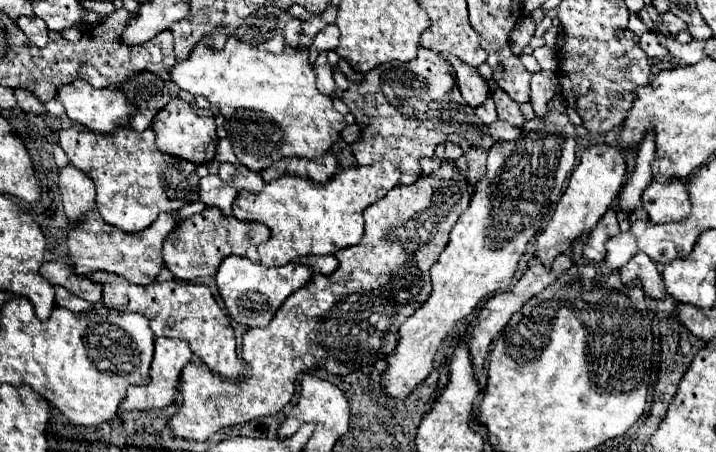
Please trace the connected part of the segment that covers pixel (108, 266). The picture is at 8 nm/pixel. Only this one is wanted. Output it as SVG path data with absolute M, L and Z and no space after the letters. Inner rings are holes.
M96 208L88 210L86 220L80 218L76 224L68 224L68 256L72 262L72 268L76 274L88 276L96 270L114 272L122 278L126 278L132 284L150 284L156 280L160 268L162 268L162 242L174 230L178 220L170 214L160 214L152 226L138 234L128 234L124 230L118 230L116 226L110 226L100 218L100 212Z

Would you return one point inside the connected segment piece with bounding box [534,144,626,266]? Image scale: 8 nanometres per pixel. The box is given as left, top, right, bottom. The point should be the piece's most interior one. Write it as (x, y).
(596, 181)

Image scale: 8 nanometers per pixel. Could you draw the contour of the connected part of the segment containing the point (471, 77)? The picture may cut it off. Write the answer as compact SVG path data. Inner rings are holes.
M442 54L442 56L454 66L456 82L458 82L458 88L460 88L466 104L472 108L480 106L484 102L484 98L490 94L490 86L484 82L484 78L480 78L476 68L460 62L456 56L452 56L452 54Z

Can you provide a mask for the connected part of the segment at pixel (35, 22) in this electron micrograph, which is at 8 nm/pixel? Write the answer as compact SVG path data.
M20 16L16 20L16 24L20 26L20 30L28 36L30 42L34 42L38 48L44 48L48 44L48 28L44 26L44 22L40 22L40 18L36 16Z

